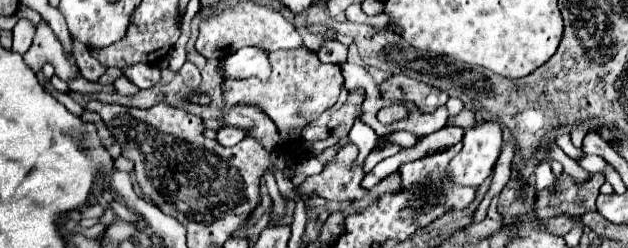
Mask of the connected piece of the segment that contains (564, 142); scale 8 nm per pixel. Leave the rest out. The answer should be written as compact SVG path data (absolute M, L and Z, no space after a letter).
M561 132L557 138L555 138L555 142L557 142L557 146L567 154L567 156L571 156L571 158L583 158L585 156L585 152L581 152L579 148L575 148L573 144L571 144L571 138L569 138L569 134L567 132Z

